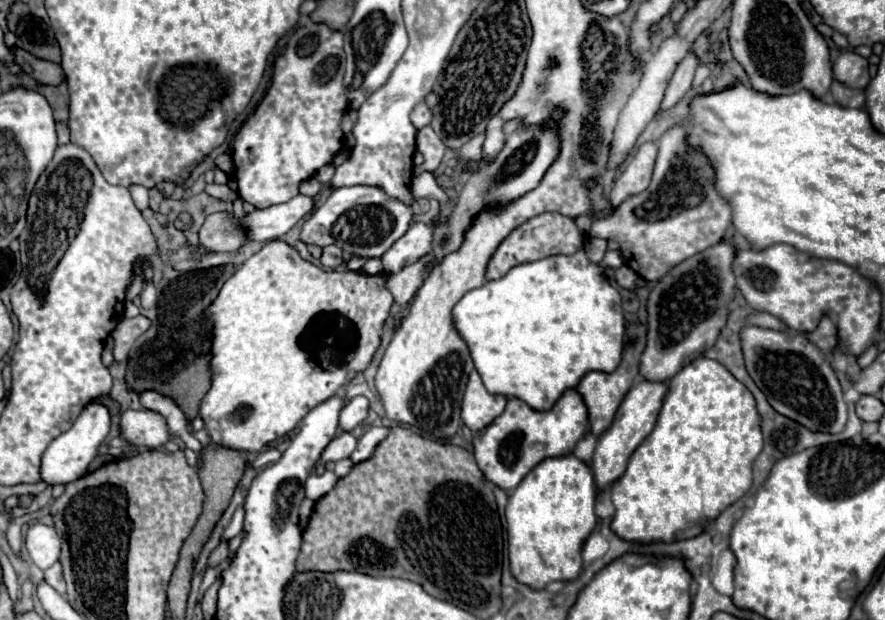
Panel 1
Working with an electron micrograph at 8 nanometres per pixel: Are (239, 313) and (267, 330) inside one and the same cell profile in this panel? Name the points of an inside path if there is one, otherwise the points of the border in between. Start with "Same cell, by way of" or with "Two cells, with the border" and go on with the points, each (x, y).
Same cell, by way of (254, 322)

